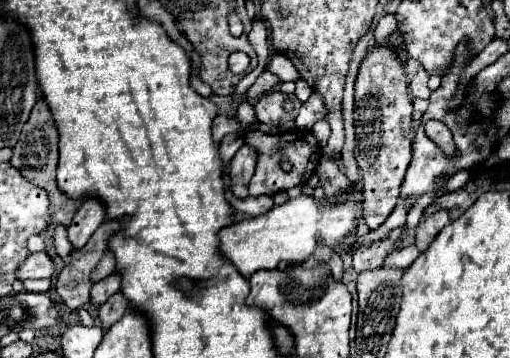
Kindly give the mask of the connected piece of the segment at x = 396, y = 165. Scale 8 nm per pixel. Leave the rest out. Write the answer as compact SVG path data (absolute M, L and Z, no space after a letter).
M374 44L370 52L362 58L356 76L356 108L354 108L354 128L356 128L356 162L362 170L362 192L364 192L364 222L368 228L378 228L394 210L400 184L404 180L406 168L412 160L412 100L408 98L408 80L404 62L394 54L394 48L384 44Z

